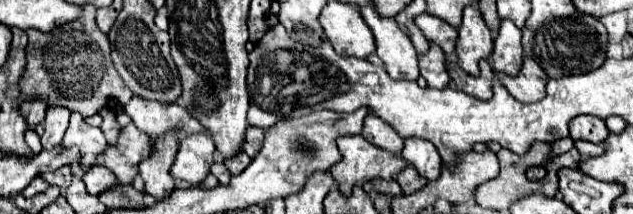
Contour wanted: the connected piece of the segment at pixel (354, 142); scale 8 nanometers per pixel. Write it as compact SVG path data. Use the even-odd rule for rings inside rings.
M341 135L341 137L337 137L337 147L339 147L343 159L331 167L331 173L333 173L335 181L339 183L339 189L343 195L349 195L349 191L355 185L363 185L365 181L371 181L375 177L395 179L399 175L399 171L403 171L409 165L401 155L389 153L389 151L369 143L363 135Z

